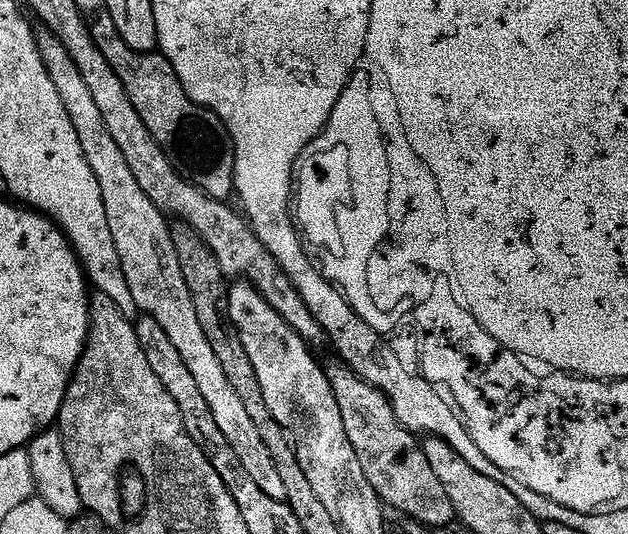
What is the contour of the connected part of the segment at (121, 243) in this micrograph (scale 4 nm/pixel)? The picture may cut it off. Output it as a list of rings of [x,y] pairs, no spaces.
[[[45,28],[37,31],[36,41],[44,68],[52,84],[56,84],[60,104],[64,104],[64,112],[68,112],[72,128],[76,128],[76,140],[80,140],[84,160],[88,160],[88,168],[92,168],[96,184],[100,184],[104,216],[108,216],[112,244],[116,244],[116,256],[120,256],[120,268],[124,268],[124,280],[128,280],[128,292],[132,292],[132,300],[136,300],[139,311],[145,317],[156,320],[156,324],[164,328],[168,340],[172,340],[176,352],[180,352],[180,357],[184,359],[184,368],[192,372],[208,408],[212,408],[216,425],[220,427],[220,432],[224,432],[224,440],[232,444],[236,460],[244,464],[244,472],[252,476],[252,481],[259,486],[260,492],[268,492],[268,496],[282,500],[285,496],[284,485],[276,472],[272,457],[256,433],[247,411],[240,404],[235,389],[228,385],[224,371],[220,369],[216,355],[196,320],[192,296],[188,296],[188,284],[184,284],[180,260],[176,260],[176,248],[170,239],[167,215],[158,210],[152,200],[148,200],[148,192],[144,192],[136,176],[132,176],[132,168],[128,168],[128,160],[124,160],[120,147],[116,145],[116,140],[112,140],[108,127],[104,125],[104,116],[100,116],[92,95],[88,93],[88,87],[84,85],[84,79],[80,77],[80,71],[76,64],[72,64],[68,48],[64,48],[57,36]]]

